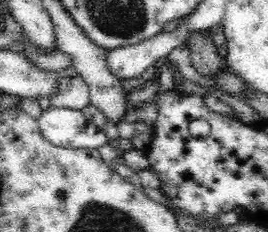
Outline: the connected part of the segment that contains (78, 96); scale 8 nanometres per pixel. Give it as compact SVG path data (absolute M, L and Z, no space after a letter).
M59 74L56 89L48 95L52 107L67 107L82 111L90 101L89 89L82 76L65 76Z

